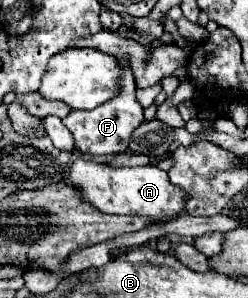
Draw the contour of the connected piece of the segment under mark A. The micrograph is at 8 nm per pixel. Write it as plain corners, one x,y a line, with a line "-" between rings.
76,159
70,171
70,181
82,193
82,199
92,203
104,213
114,215
142,215
150,219
176,219
184,213
188,193
170,183
168,173
146,165
146,167
108,167
102,163
92,163
86,159

